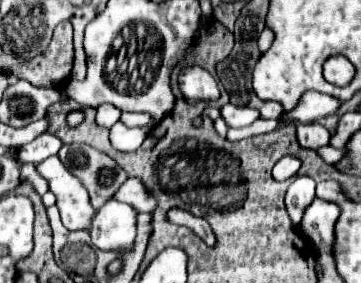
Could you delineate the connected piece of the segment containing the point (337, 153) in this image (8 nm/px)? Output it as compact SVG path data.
M325 145L325 147L319 147L317 153L319 153L319 157L325 159L325 163L333 165L333 163L337 163L337 161L343 157L345 149L335 149L335 147L331 147L331 145Z

